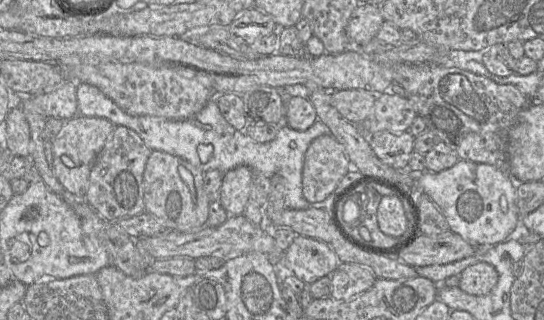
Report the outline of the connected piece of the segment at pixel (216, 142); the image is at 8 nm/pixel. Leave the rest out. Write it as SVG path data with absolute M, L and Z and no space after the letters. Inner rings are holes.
M82 83L77 88L78 115L101 117L115 125L126 126L134 130L153 151L159 150L180 157L203 172L219 170L228 172L238 166L250 167L256 175L271 178L280 175L285 186L285 208L305 210L311 204L305 199L302 187L302 171L305 153L311 142L321 136L330 134L329 128L319 119L307 130L299 131L283 124L275 139L268 143L259 143L244 131L231 126L222 116L216 97L211 99L198 113L183 120L172 120L158 116L133 116L121 109L99 88ZM200 144L211 144L214 148L211 159L203 163L198 154Z

